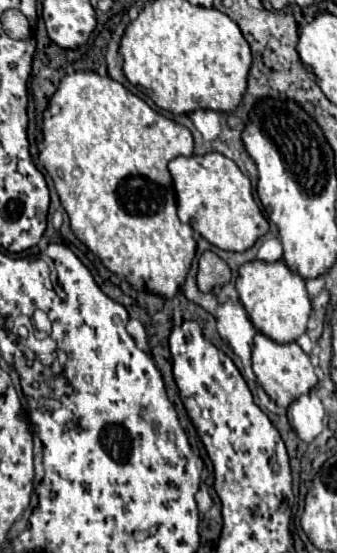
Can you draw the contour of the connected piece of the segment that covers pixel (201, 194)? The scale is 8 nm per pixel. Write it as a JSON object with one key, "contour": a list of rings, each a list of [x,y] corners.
{"contour":[[[219,152],[177,156],[169,162],[173,188],[177,194],[177,214],[181,222],[191,224],[207,242],[221,250],[243,252],[255,244],[257,238],[265,236],[269,224],[259,210],[251,180],[237,168],[237,164]]]}

